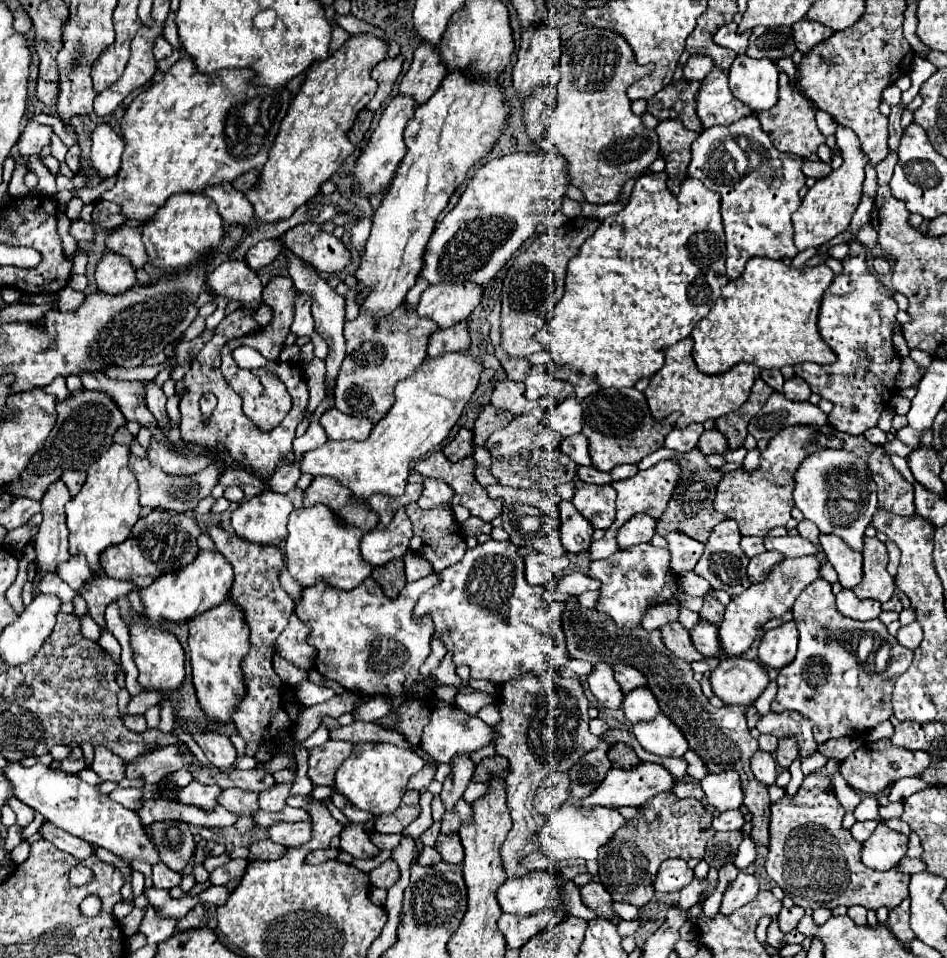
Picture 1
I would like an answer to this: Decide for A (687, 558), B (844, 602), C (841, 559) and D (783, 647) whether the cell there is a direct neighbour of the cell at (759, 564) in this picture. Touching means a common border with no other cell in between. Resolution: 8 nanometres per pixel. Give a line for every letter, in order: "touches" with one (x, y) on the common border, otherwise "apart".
A: apart
B: apart
C: apart
D: apart

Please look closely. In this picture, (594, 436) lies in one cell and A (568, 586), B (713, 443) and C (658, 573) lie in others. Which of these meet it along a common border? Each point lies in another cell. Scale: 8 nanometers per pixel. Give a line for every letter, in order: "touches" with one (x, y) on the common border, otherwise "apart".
A: apart
B: apart
C: apart

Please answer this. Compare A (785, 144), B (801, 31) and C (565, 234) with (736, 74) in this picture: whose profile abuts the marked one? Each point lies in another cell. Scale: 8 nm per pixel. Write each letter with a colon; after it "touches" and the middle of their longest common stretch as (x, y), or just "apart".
A: touches (777, 95)
B: apart
C: apart

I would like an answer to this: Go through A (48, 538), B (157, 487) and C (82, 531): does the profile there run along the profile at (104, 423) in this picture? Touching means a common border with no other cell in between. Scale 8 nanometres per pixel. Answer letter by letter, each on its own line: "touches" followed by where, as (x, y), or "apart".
A: touches (47, 489)
B: apart
C: touches (99, 456)

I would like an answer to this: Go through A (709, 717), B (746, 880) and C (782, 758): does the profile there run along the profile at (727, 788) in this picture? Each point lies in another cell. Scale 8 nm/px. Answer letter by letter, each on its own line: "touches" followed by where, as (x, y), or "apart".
A: touches (739, 779)
B: apart
C: apart

